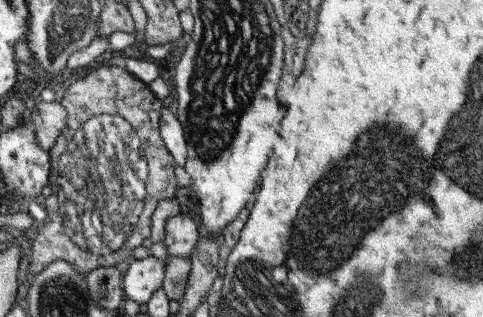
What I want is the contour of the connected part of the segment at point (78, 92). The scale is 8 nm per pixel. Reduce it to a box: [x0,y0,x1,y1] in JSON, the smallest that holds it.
[29,65,179,275]

